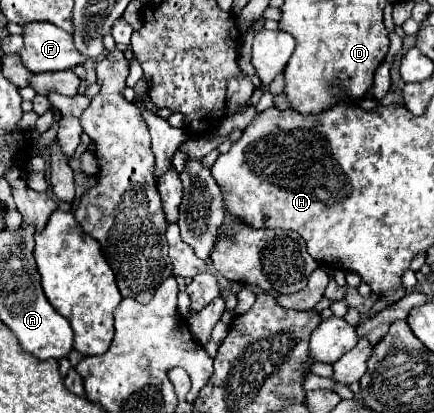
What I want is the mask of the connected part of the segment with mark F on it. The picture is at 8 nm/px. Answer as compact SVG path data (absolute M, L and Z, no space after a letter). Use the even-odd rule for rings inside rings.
M33 21L23 25L25 45L19 53L23 65L31 73L65 71L81 65L85 57L75 49L71 33L49 25L49 21Z

